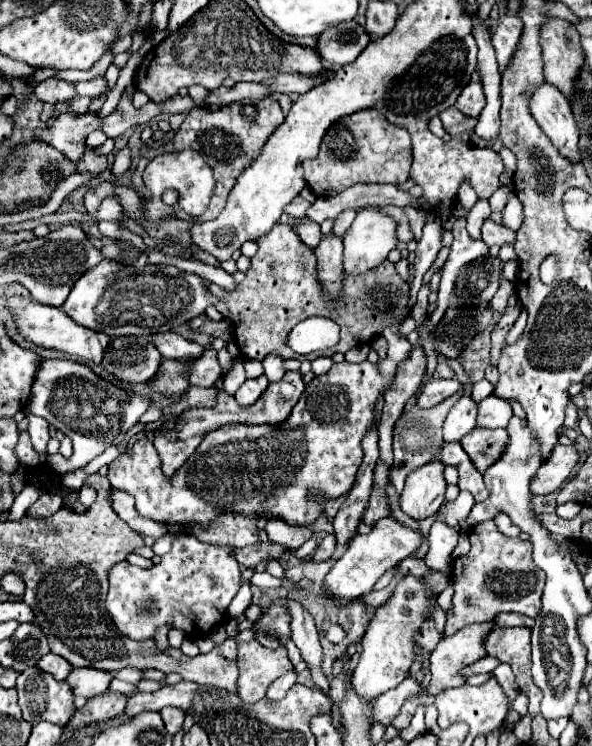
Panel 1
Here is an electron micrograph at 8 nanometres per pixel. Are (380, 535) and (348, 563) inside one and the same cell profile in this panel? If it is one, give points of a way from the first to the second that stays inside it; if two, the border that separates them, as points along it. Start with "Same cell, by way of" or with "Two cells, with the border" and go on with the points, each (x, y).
Same cell, by way of (362, 547)

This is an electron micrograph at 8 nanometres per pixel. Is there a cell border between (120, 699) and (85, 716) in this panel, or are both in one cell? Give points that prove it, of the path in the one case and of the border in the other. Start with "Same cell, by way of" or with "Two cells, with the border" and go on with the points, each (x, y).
Same cell, by way of (107, 704), (89, 719)

